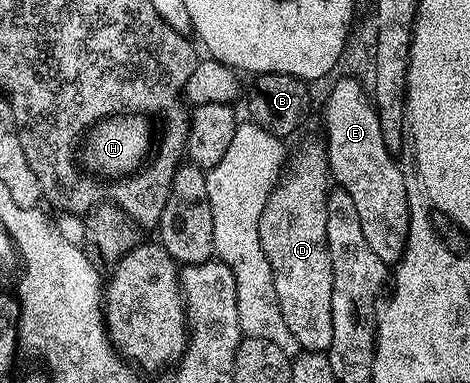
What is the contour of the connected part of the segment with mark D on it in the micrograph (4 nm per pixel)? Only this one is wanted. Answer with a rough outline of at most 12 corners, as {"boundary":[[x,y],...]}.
{"boundary":[[324,142],[305,143],[259,221],[283,321],[333,343]]}

